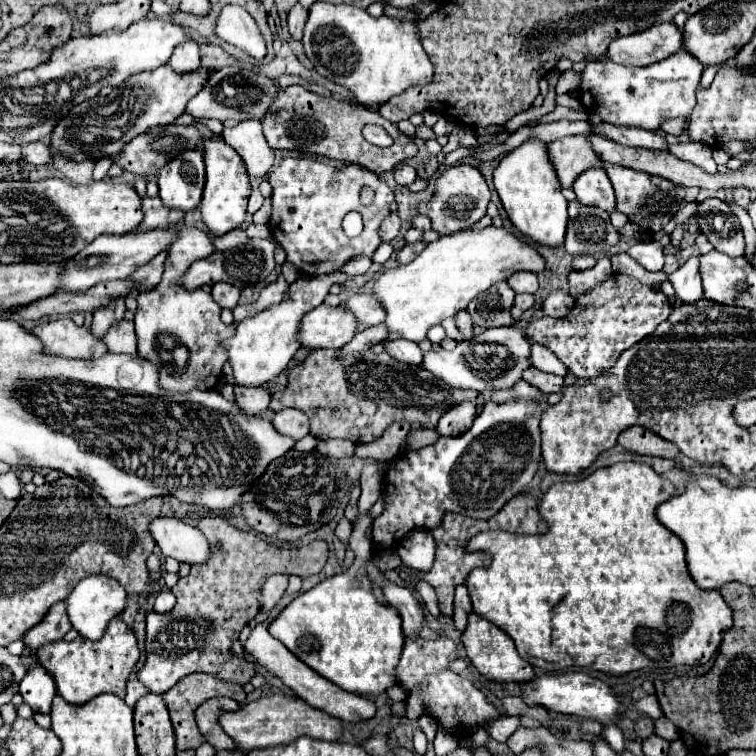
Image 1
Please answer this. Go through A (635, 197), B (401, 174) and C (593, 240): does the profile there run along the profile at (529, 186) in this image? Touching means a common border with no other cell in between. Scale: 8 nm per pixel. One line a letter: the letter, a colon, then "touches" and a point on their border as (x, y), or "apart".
A: apart
B: apart
C: touches (566, 224)

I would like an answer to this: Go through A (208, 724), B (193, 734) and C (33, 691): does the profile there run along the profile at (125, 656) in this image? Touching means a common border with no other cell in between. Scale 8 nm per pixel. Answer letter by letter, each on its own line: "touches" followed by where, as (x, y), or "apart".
A: apart
B: apart
C: touches (49, 674)

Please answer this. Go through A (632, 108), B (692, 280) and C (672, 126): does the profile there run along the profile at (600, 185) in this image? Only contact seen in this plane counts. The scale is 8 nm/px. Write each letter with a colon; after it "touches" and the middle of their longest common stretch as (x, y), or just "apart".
A: apart
B: apart
C: apart

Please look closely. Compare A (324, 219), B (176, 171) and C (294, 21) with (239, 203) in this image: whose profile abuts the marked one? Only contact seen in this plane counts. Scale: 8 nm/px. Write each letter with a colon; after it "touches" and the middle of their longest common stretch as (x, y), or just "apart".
A: apart
B: touches (205, 173)
C: apart

